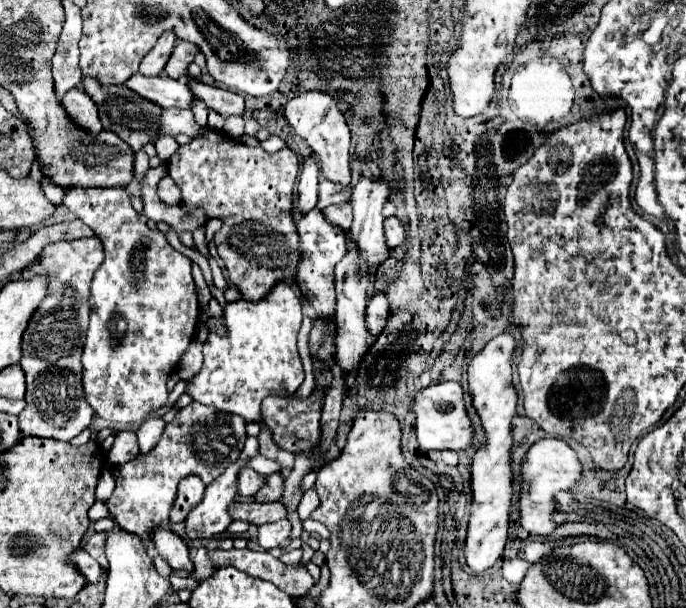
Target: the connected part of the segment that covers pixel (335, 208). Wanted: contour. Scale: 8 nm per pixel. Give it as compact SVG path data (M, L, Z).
M340 203L340 205L330 205L324 209L324 215L328 217L328 221L332 221L332 225L336 225L338 229L348 231L352 225L352 207L350 203Z

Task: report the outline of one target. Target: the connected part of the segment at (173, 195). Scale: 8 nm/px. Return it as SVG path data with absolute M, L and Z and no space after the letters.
M168 175L158 185L158 197L166 205L178 205L180 203L180 189L178 189L178 185Z

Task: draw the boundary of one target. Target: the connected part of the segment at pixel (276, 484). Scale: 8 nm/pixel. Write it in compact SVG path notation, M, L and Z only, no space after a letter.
M280 473L268 475L266 477L266 483L264 483L264 489L260 489L260 493L254 495L254 501L258 501L258 503L280 501L282 491L284 491L284 477Z

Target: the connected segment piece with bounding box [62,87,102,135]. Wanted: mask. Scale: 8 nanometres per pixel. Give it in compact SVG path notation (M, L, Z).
M78 87L70 89L62 97L62 105L70 113L70 117L80 127L88 129L92 135L102 131L102 125L100 125L100 119L98 119L98 109L96 109L96 105L92 105L92 99L82 89L78 89Z

